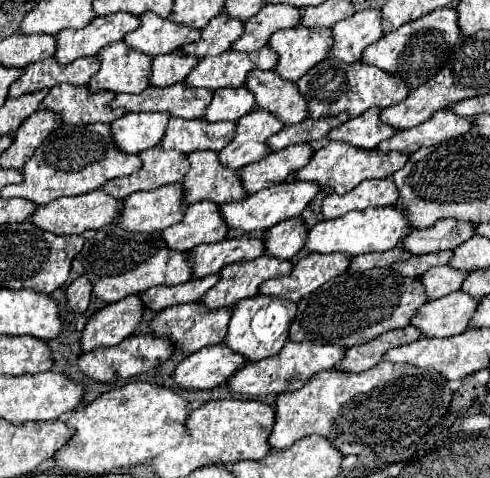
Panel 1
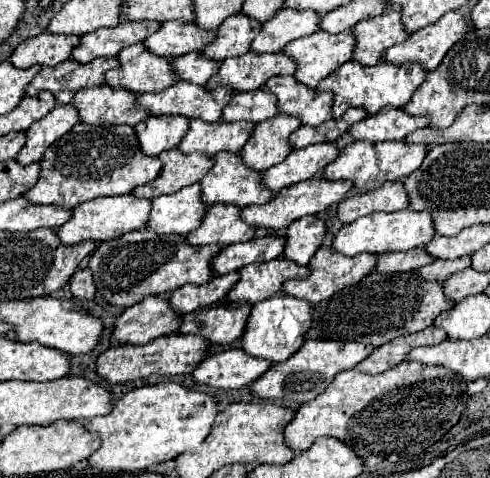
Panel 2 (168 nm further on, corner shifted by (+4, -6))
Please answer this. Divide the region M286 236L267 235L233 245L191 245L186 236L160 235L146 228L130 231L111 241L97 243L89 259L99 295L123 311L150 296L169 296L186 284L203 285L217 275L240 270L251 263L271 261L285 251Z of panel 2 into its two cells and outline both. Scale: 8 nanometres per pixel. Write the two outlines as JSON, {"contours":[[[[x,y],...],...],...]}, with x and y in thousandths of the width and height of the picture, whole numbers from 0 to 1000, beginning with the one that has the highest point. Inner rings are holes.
{"contours":[[[[298,477],[265,483],[227,504],[198,508],[182,542],[194,598],[202,617],[239,638],[251,651],[306,619],[345,619],[351,609],[380,594],[414,596],[433,588],[435,540],[457,513],[390,513],[380,494],[365,490],[327,492]]],[[[545,492],[518,496],[512,504],[455,515],[453,525],[435,540],[437,575],[459,575],[490,565],[512,550],[553,546],[582,525],[584,494]]]]}

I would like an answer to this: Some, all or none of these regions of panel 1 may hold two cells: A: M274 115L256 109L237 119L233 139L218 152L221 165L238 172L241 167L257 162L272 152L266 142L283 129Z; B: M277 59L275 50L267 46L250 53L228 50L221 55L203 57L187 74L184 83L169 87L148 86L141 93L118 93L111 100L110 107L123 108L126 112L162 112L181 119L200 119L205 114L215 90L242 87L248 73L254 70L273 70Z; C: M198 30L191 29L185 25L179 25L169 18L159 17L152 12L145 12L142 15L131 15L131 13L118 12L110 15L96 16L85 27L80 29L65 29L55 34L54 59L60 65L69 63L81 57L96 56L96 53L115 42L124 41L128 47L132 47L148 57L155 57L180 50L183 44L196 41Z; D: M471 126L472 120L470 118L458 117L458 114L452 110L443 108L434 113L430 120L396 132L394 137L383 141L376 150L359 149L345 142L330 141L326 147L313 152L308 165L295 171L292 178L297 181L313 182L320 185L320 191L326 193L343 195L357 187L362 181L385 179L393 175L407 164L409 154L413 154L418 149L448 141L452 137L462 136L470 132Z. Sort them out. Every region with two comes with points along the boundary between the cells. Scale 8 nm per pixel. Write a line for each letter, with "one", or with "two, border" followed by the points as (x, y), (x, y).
A: one
B: two, border (184, 84), (191, 87), (210, 88), (213, 91)
C: two, border (138, 16), (138, 27), (130, 30), (122, 40)
D: two, border (375, 150), (381, 152), (396, 150), (408, 154)

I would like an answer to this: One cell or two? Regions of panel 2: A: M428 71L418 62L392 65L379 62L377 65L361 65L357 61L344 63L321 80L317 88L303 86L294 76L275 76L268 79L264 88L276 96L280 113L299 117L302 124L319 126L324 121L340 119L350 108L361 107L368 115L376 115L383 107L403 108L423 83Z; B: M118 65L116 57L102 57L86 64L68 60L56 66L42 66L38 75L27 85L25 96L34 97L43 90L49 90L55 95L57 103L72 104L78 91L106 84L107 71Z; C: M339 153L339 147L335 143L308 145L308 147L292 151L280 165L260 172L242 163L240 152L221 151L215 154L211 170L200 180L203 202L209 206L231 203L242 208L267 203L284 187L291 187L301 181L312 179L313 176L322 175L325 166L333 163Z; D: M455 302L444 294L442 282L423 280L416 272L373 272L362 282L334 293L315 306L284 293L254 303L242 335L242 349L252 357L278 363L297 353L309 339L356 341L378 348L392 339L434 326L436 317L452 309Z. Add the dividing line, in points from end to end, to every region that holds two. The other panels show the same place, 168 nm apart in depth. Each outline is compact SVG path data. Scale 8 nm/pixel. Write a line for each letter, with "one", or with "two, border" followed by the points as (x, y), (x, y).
A: two, border (315, 89), (328, 89), (331, 92), (333, 95), (331, 114), (334, 117)
B: one
C: two, border (264, 172), (262, 182), (275, 193)
D: two, border (314, 306), (311, 325), (305, 335), (306, 339)

